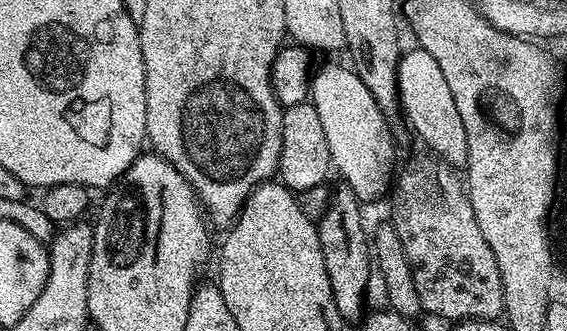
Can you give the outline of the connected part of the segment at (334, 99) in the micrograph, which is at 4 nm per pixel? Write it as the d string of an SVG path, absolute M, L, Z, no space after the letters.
M326 63L322 68L313 72L312 78L309 82L310 94L308 101L316 109L316 117L320 117L320 126L324 129L324 138L328 141L328 153L330 154L330 161L335 172L339 171L342 174L341 182L352 189L352 193L363 204L374 203L382 194L391 190L392 184L396 179L396 167L394 171L394 135L390 132L390 127L386 124L388 119L387 114L382 110L382 107L376 101L376 97L372 97L372 93L368 93L368 85L364 85L364 81L360 81L360 77L349 66L341 67L338 63Z

